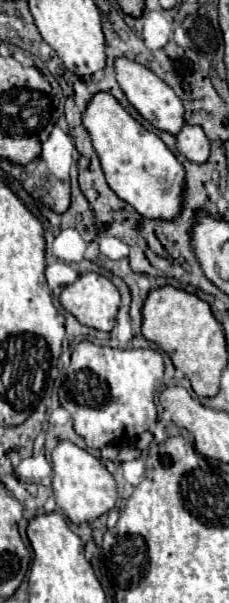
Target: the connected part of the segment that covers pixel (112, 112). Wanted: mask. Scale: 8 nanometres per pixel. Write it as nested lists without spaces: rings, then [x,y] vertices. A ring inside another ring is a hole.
[[[97,92],[87,102],[83,126],[91,136],[109,188],[145,218],[171,220],[179,214],[185,170],[163,140],[145,130],[109,92]]]

